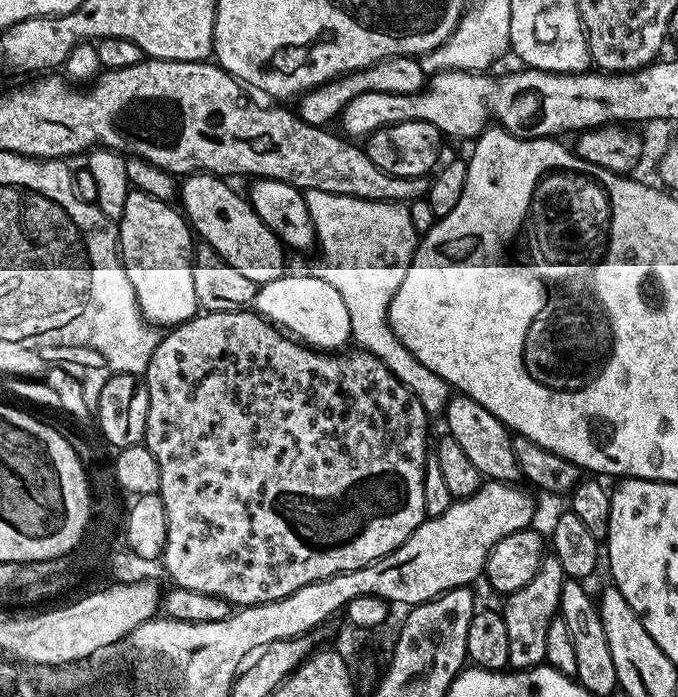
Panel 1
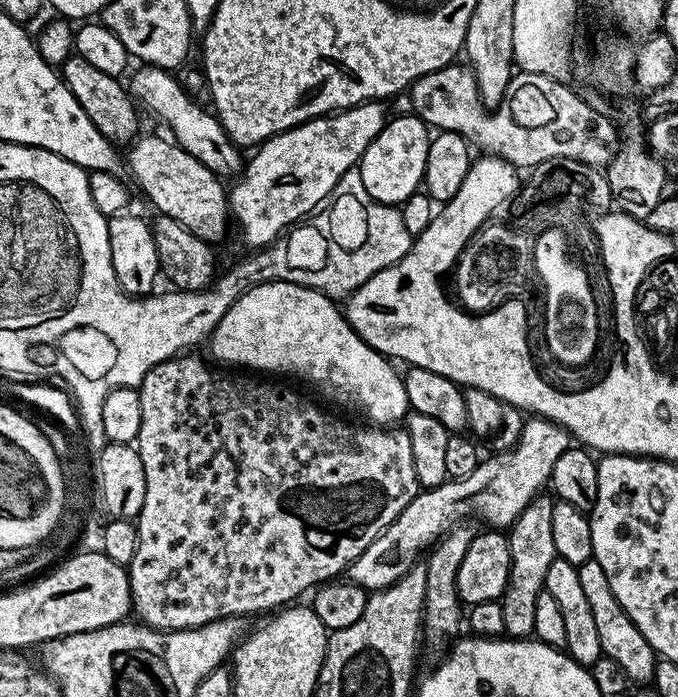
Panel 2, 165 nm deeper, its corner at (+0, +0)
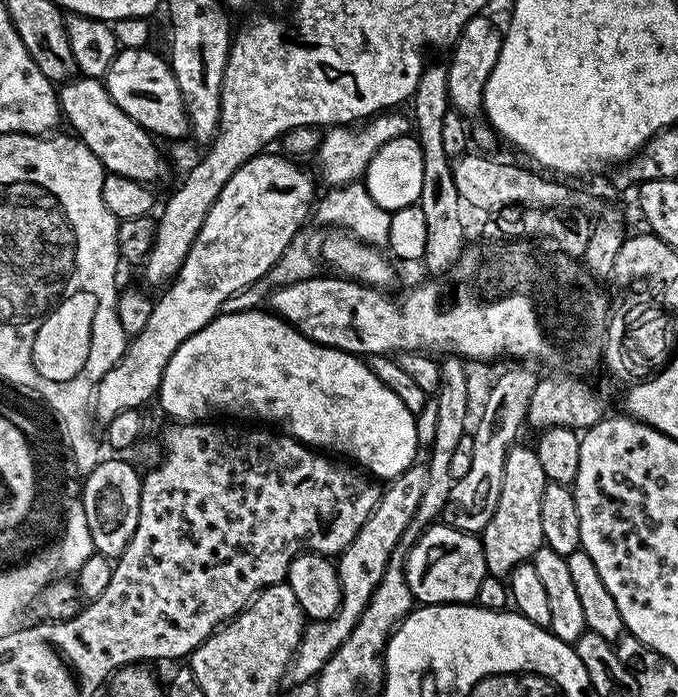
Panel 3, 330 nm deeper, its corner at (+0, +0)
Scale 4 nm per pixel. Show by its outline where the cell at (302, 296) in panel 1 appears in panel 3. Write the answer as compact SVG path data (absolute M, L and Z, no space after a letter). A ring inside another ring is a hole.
M271 310L260 311L221 311L220 315L215 316L205 328L198 330L198 334L186 338L186 342L182 342L182 346L178 346L178 350L174 350L174 358L170 358L170 362L166 366L158 393L161 410L166 415L172 416L168 418L176 422L208 422L215 417L212 416L215 412L221 412L224 416L245 416L248 420L265 420L268 423L265 425L275 426L277 429L283 430L287 435L293 436L301 444L307 444L313 450L323 450L325 453L335 454L337 457L349 456L353 460L353 462L351 461L353 465L361 464L361 466L356 466L363 469L369 477L380 482L391 482L408 468L411 468L417 459L416 451L418 451L416 418L414 413L406 410L406 406L402 406L402 398L398 398L398 394L394 394L394 390L390 390L390 386L382 386L382 382L378 382L378 378L369 370L367 363L357 353L343 352L337 348L314 342L303 336L292 324L287 324L275 312Z

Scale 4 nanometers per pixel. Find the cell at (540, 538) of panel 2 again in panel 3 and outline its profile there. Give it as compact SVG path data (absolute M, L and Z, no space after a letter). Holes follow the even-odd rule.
M514 446L506 454L506 474L502 476L502 498L494 518L486 522L482 533L488 575L507 578L520 564L531 561L539 548L545 547L542 534L542 496L550 483L538 462L535 447Z

